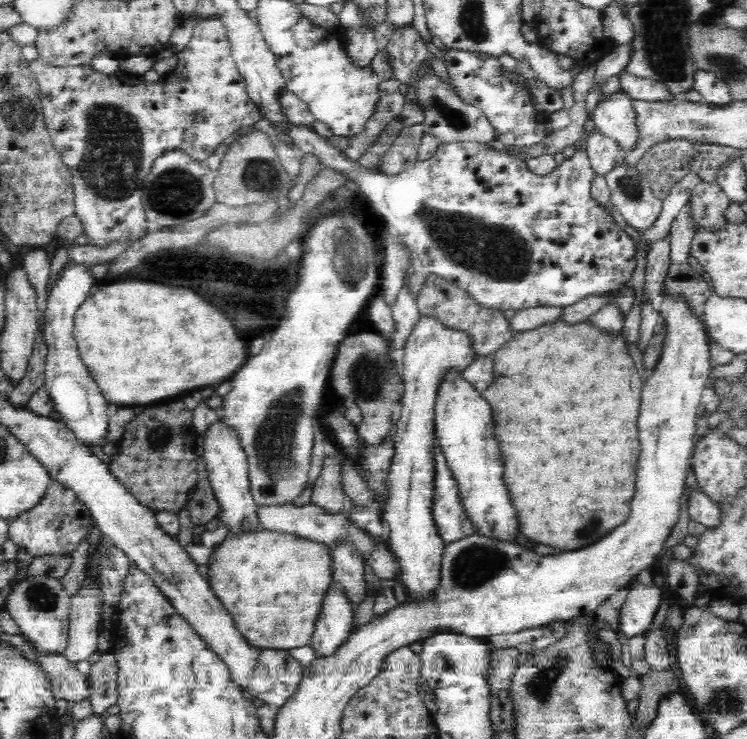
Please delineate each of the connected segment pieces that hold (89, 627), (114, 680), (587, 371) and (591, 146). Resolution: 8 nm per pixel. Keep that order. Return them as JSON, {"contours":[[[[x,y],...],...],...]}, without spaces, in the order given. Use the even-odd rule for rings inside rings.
{"contours":[[[[85,580],[83,587],[76,596],[71,597],[71,607],[69,610],[69,631],[67,634],[67,643],[62,651],[62,656],[70,664],[80,664],[87,658],[90,658],[97,651],[97,637],[101,632],[100,604],[103,602],[103,594],[96,581]]],[[[109,651],[102,653],[100,660],[92,664],[88,675],[92,687],[89,703],[92,716],[104,722],[104,712],[118,702],[118,661]]],[[[560,320],[532,332],[514,333],[495,352],[494,379],[482,392],[494,412],[494,434],[504,458],[501,479],[514,508],[517,532],[533,543],[555,548],[557,553],[586,548],[624,524],[630,514],[640,452],[636,446],[636,416],[643,382],[632,357],[626,352],[624,340],[624,335],[622,338],[602,335],[586,322],[566,327]],[[538,350],[540,368],[546,374],[538,372]]],[[[594,132],[588,138],[588,153],[596,174],[606,175],[616,166],[622,166],[625,154],[611,138]]]]}

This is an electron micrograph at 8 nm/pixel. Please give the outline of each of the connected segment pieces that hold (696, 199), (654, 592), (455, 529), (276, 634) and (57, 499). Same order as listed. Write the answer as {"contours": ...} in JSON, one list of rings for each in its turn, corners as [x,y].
{"contours":[[[[702,179],[696,185],[690,199],[692,199],[692,215],[696,219],[696,226],[717,227],[726,221],[724,210],[731,200],[717,181]]],[[[634,580],[624,591],[620,623],[622,632],[627,638],[632,638],[650,626],[660,606],[663,592],[656,582],[640,580]]],[[[436,434],[432,438],[430,449],[432,449],[431,467],[433,475],[431,476],[431,497],[429,498],[429,504],[431,504],[431,515],[437,535],[440,537],[443,546],[446,547],[448,544],[456,542],[456,540],[462,540],[468,538],[468,536],[478,534],[478,527],[472,521],[466,505],[462,503],[460,485],[458,485],[458,481],[454,477],[454,471],[448,465],[446,453],[444,453],[443,446],[440,445],[440,440]]],[[[230,531],[208,555],[207,581],[212,593],[218,596],[224,610],[234,620],[236,630],[256,648],[288,651],[311,645],[314,622],[318,616],[324,584],[332,582],[331,553],[323,544],[310,542],[298,535],[278,531]]],[[[52,480],[52,484],[48,486],[48,490],[38,506],[9,521],[7,538],[10,538],[12,544],[26,556],[64,558],[64,556],[71,556],[78,544],[84,542],[91,518],[91,512],[71,490]]]]}

